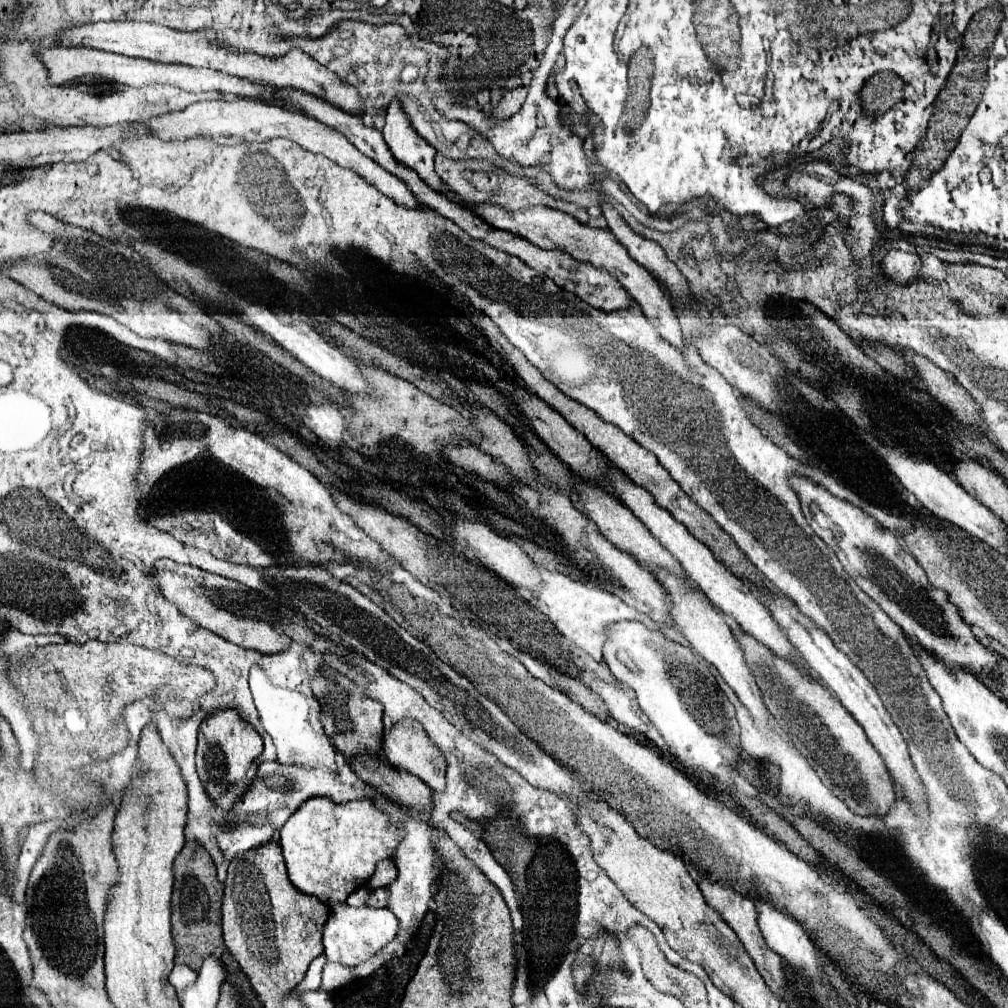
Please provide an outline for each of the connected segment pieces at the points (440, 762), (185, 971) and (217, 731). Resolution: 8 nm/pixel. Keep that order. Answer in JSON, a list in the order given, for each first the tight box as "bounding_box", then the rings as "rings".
[{"bounding_box":[382,721,446,791],"rings":[[[402,721],[394,725],[390,731],[382,735],[382,753],[388,759],[390,765],[398,769],[406,769],[410,773],[416,773],[430,789],[442,791],[446,785],[446,759],[442,757],[442,751],[426,737],[426,731],[418,725],[418,721]]]},{"bounding_box":[170,965,198,991],"rings":[[[174,965],[172,973],[170,973],[170,983],[172,983],[172,987],[174,987],[176,991],[182,991],[182,989],[194,985],[196,979],[198,979],[196,971],[192,971],[192,969],[186,967],[186,965]]]},{"bounding_box":[196,707,262,799],"rings":[[[224,707],[208,715],[200,723],[200,733],[198,733],[198,751],[196,751],[196,767],[202,785],[206,787],[210,799],[220,799],[220,795],[236,781],[240,781],[250,763],[262,753],[262,737],[258,731],[244,721],[236,709]]]}]

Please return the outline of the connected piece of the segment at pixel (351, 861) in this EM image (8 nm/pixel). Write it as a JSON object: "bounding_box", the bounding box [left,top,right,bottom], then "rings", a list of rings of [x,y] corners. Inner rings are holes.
{"bounding_box":[280,797,402,905],"rings":[[[312,797],[280,829],[280,845],[290,881],[296,889],[318,897],[326,905],[346,903],[346,897],[374,875],[376,863],[392,857],[400,841],[402,823],[390,821],[372,799],[334,805],[330,797]]]}

